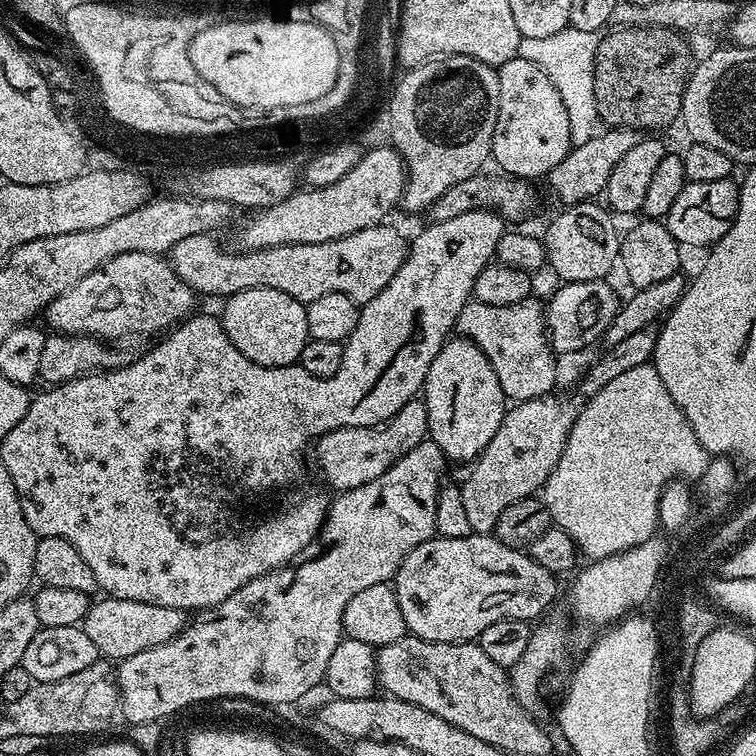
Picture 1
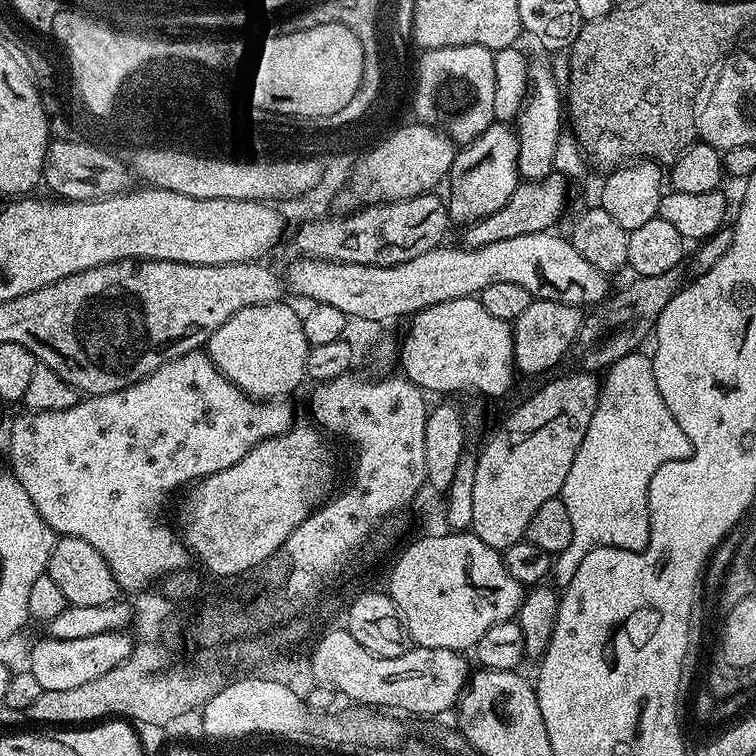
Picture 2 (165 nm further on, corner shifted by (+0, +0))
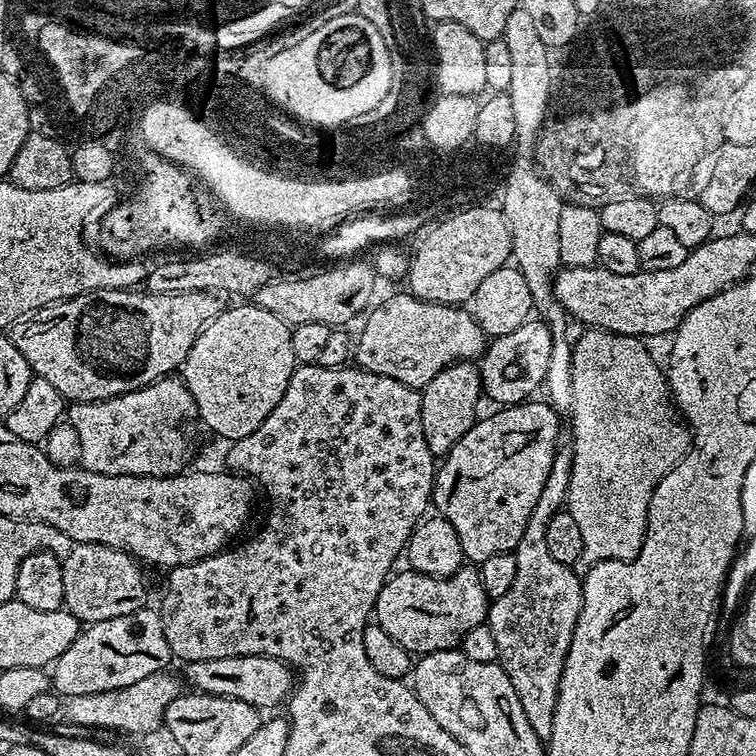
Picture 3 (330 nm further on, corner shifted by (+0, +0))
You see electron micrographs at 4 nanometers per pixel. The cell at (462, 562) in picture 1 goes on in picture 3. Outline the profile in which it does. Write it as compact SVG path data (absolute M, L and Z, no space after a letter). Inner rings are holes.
M462 566L451 577L427 576L409 568L403 571L393 573L379 591L374 620L410 654L451 651L463 634L487 621L490 597L475 567Z

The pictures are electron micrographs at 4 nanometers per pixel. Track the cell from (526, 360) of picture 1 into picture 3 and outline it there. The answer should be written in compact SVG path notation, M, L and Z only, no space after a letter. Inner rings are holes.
M411 294L392 296L385 304L378 304L367 313L368 321L356 344L355 363L365 372L389 376L420 390L449 364L471 361L486 347L486 337L476 319L463 307L432 303Z

